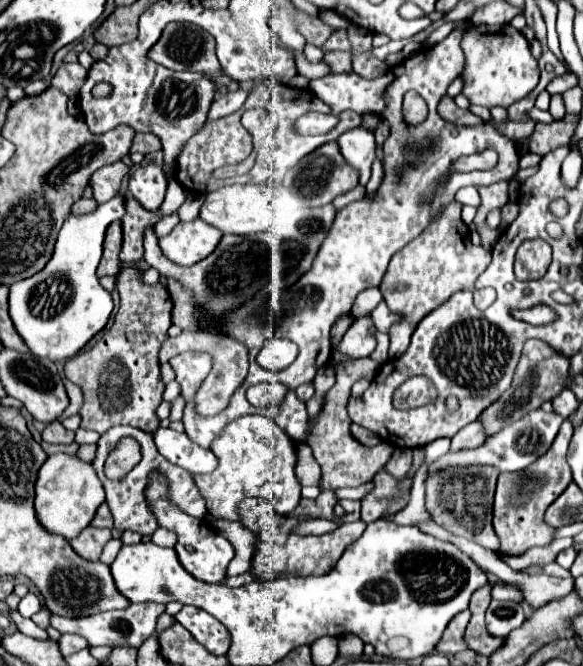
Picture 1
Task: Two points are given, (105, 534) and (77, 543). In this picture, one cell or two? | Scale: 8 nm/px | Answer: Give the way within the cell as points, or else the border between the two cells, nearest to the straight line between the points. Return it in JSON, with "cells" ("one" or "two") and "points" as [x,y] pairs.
{"cells":"one","points":[[89,531]]}

